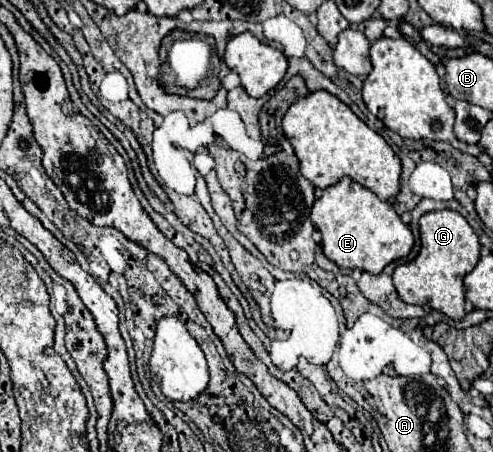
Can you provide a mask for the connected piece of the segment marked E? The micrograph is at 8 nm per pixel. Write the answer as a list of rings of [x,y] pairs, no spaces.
[[[342,178],[338,184],[322,190],[322,196],[312,204],[310,220],[322,234],[324,256],[336,262],[340,268],[358,268],[378,274],[392,260],[408,256],[414,246],[410,228],[400,220],[392,204],[382,202],[372,190],[350,178]]]

